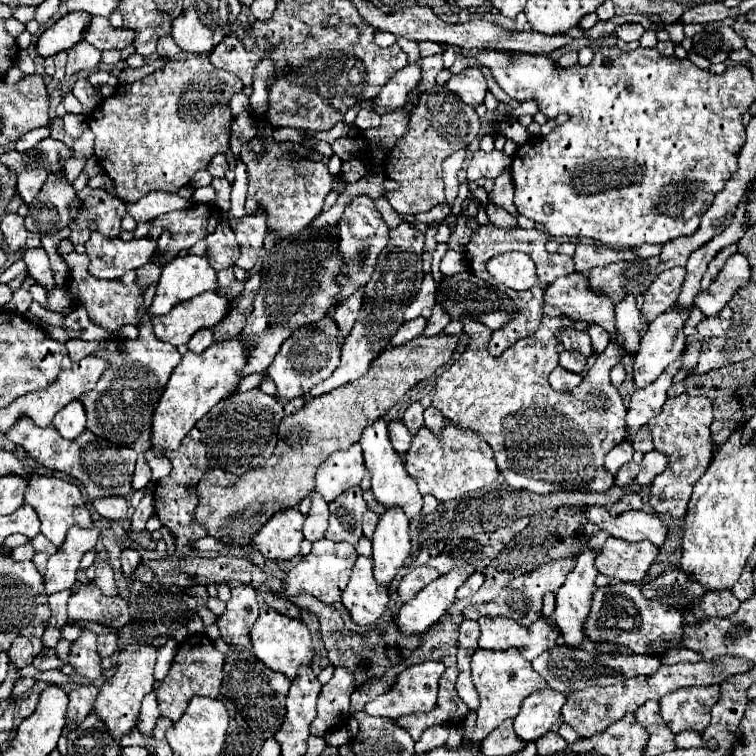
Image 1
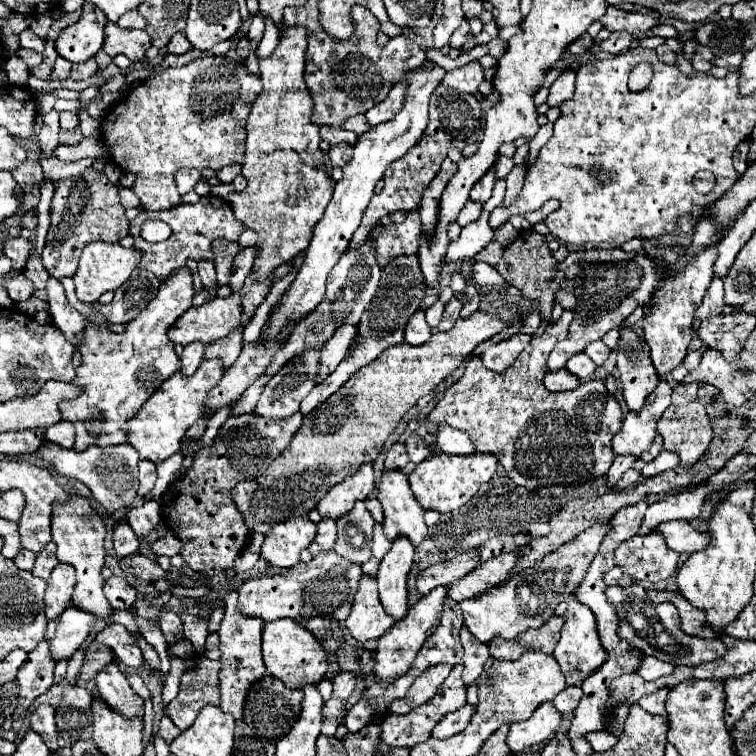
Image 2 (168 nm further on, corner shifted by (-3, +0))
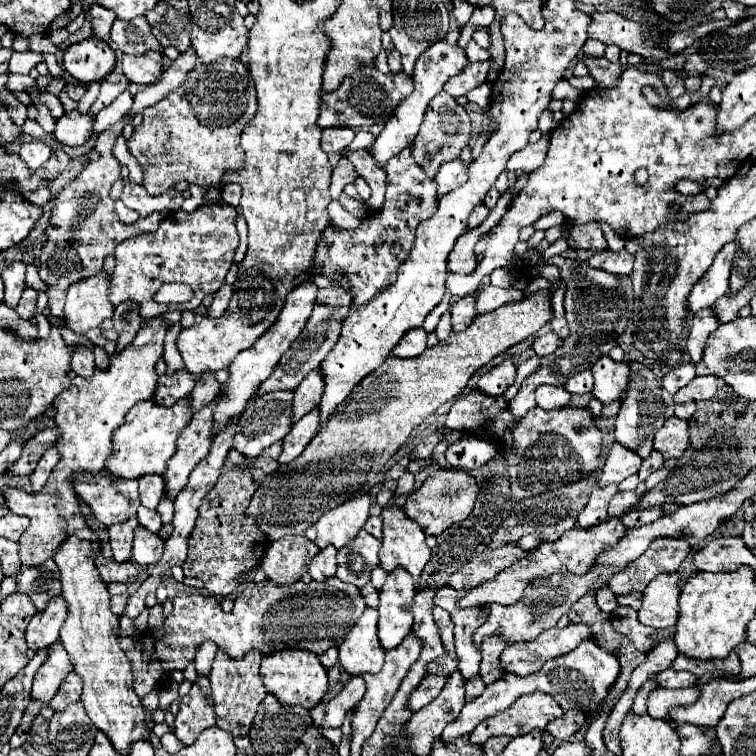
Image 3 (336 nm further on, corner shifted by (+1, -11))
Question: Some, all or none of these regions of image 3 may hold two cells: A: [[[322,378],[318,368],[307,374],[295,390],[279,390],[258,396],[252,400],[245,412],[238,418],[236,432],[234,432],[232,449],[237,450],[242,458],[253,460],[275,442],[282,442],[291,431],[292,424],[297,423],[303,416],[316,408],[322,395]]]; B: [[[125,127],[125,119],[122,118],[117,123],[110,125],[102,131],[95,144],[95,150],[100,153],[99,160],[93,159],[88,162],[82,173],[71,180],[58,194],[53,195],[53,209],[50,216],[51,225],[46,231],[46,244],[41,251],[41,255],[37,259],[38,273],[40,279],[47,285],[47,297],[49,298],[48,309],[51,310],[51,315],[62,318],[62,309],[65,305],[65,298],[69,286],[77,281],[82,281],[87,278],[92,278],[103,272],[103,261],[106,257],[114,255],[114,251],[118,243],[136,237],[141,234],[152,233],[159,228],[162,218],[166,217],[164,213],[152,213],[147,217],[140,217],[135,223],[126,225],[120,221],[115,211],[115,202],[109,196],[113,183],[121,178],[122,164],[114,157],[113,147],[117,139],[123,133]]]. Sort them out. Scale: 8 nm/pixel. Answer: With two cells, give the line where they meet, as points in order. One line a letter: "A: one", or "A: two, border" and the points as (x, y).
A: two, border (293, 391), (291, 397), (292, 423)
B: one

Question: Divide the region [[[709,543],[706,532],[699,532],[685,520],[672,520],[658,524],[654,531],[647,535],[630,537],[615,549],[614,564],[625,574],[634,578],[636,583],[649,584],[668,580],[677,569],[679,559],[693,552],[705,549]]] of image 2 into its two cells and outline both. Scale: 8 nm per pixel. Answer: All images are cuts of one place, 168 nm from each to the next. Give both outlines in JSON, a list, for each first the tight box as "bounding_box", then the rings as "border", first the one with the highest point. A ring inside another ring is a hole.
[{"bounding_box":[654,520,709,557],"border":[[[685,520],[662,522],[655,527],[654,531],[661,533],[668,548],[678,552],[681,557],[705,549],[709,543],[709,536],[706,532],[699,532]]]},{"bounding_box":[614,531,682,584],"border":[[[652,531],[647,535],[635,535],[621,542],[621,545],[615,549],[614,564],[634,578],[636,583],[649,584],[649,582],[668,580],[676,572],[675,570],[678,570],[680,558],[682,557],[678,552],[668,548],[661,533]]]}]

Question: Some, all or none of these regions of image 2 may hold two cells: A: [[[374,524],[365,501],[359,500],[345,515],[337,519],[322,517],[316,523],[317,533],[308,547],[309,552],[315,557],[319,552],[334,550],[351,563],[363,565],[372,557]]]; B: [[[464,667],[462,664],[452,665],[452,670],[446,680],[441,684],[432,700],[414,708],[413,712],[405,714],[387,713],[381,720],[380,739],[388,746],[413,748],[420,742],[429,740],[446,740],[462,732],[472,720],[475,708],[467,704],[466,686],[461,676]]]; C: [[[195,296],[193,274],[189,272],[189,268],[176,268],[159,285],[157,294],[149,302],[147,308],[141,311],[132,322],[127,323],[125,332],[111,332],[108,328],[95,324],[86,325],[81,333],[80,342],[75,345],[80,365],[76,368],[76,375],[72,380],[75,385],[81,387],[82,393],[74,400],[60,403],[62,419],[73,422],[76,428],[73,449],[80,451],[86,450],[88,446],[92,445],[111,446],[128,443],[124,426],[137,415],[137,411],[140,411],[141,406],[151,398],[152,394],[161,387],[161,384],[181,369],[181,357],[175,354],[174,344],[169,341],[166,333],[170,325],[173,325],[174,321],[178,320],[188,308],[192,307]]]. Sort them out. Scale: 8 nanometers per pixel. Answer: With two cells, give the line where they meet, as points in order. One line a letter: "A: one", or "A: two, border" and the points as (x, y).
A: two, border (336, 519), (336, 534), (334, 549)
B: two, border (467, 704), (447, 713), (432, 728), (430, 736)
C: one

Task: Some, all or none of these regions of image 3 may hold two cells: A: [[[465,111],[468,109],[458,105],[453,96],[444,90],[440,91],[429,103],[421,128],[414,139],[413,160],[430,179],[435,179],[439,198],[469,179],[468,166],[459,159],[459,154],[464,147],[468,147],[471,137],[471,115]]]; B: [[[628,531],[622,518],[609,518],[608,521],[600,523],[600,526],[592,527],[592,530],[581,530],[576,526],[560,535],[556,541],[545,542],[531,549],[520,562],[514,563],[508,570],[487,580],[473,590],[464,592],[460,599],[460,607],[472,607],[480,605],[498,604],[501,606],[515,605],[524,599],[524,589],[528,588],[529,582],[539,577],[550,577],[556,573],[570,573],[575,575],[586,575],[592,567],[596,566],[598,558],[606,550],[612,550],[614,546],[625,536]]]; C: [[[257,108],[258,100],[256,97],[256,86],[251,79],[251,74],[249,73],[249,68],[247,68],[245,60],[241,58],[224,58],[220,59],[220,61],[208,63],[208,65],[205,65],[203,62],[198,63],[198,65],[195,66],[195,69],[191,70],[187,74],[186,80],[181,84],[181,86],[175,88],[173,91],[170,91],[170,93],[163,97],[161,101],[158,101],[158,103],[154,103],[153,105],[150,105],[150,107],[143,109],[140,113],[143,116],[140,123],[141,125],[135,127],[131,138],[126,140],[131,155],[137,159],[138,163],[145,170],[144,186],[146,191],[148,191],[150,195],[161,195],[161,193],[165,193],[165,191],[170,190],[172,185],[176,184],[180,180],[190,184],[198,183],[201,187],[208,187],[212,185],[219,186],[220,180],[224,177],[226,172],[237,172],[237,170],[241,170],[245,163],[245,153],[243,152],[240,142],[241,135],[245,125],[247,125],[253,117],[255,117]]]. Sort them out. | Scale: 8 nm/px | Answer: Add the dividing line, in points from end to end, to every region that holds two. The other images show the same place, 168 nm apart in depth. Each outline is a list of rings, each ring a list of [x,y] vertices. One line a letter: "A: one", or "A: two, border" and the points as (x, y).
A: two, border (458, 158), (452, 158), (443, 162), (436, 170), (434, 178)
B: one
C: one

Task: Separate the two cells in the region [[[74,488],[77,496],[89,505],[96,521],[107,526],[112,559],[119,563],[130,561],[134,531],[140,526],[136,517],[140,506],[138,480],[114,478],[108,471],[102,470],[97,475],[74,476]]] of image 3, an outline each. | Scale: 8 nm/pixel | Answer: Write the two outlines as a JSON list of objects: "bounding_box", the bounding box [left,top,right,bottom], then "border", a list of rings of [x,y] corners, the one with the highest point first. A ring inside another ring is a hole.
[{"bounding_box":[74,470,138,525],"border":[[[106,470],[97,475],[74,476],[75,493],[89,505],[97,522],[106,525],[124,523],[138,513],[138,480],[114,478]]]},{"bounding_box":[108,517,140,563],"border":[[[132,517],[124,523],[115,523],[108,528],[109,544],[113,552],[113,560],[119,563],[130,561],[134,531],[140,526],[138,518]]]}]

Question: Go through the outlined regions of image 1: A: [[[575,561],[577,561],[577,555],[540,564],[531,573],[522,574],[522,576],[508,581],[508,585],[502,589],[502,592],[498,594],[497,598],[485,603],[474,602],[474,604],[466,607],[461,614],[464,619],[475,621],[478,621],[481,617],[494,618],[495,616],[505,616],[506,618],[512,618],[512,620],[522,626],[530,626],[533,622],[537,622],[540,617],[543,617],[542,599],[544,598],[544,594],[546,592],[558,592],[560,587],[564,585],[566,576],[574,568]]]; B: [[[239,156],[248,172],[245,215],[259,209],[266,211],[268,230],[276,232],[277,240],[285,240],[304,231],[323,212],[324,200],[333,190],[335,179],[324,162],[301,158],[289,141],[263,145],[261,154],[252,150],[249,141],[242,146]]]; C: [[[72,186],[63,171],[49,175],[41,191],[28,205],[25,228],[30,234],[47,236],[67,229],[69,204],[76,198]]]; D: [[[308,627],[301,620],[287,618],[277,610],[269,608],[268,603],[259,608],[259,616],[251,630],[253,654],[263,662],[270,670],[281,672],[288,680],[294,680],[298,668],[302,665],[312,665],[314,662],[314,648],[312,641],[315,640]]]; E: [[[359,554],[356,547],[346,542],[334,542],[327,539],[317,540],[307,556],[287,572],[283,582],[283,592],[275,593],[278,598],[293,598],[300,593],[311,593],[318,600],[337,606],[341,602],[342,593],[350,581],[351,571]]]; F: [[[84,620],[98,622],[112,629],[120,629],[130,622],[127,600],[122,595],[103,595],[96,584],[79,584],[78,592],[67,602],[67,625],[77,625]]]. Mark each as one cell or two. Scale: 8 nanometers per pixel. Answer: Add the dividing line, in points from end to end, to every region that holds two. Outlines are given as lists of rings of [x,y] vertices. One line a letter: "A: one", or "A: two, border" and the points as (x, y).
A: one
B: one
C: one
D: one
E: one
F: one

